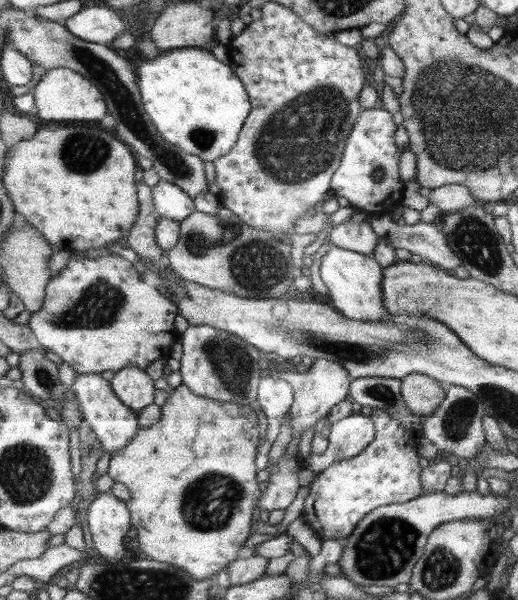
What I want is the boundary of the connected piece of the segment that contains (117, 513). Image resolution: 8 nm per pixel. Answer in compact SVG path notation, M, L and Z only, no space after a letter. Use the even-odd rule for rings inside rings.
M99 493L88 508L87 519L95 550L108 561L125 557L123 541L132 527L126 503L112 493Z

